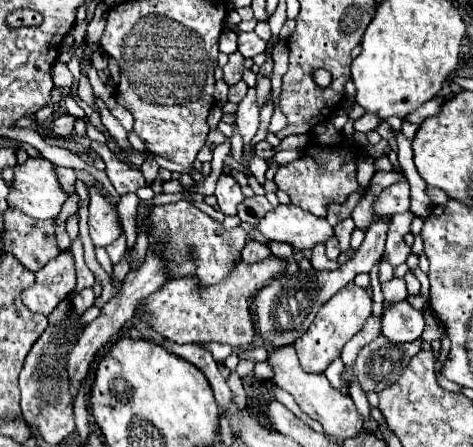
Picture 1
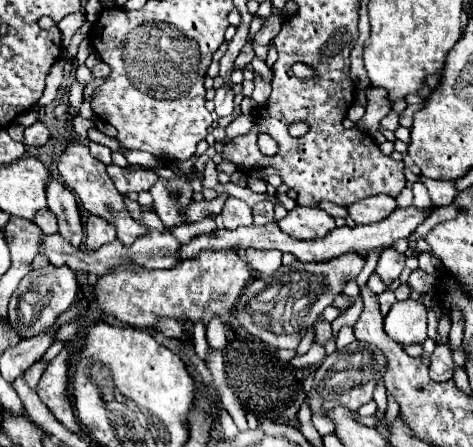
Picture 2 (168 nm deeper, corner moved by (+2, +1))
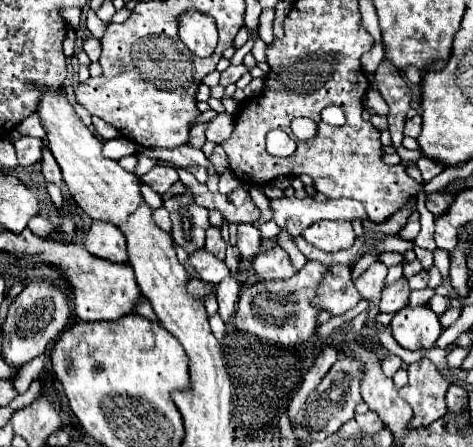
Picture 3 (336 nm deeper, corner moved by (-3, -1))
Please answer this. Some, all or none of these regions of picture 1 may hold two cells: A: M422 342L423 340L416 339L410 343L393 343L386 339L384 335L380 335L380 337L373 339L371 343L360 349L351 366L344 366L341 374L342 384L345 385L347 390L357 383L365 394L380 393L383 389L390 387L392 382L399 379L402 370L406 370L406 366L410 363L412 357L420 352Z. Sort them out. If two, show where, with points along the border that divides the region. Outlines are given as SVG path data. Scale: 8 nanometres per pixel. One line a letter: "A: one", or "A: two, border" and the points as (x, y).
A: one

